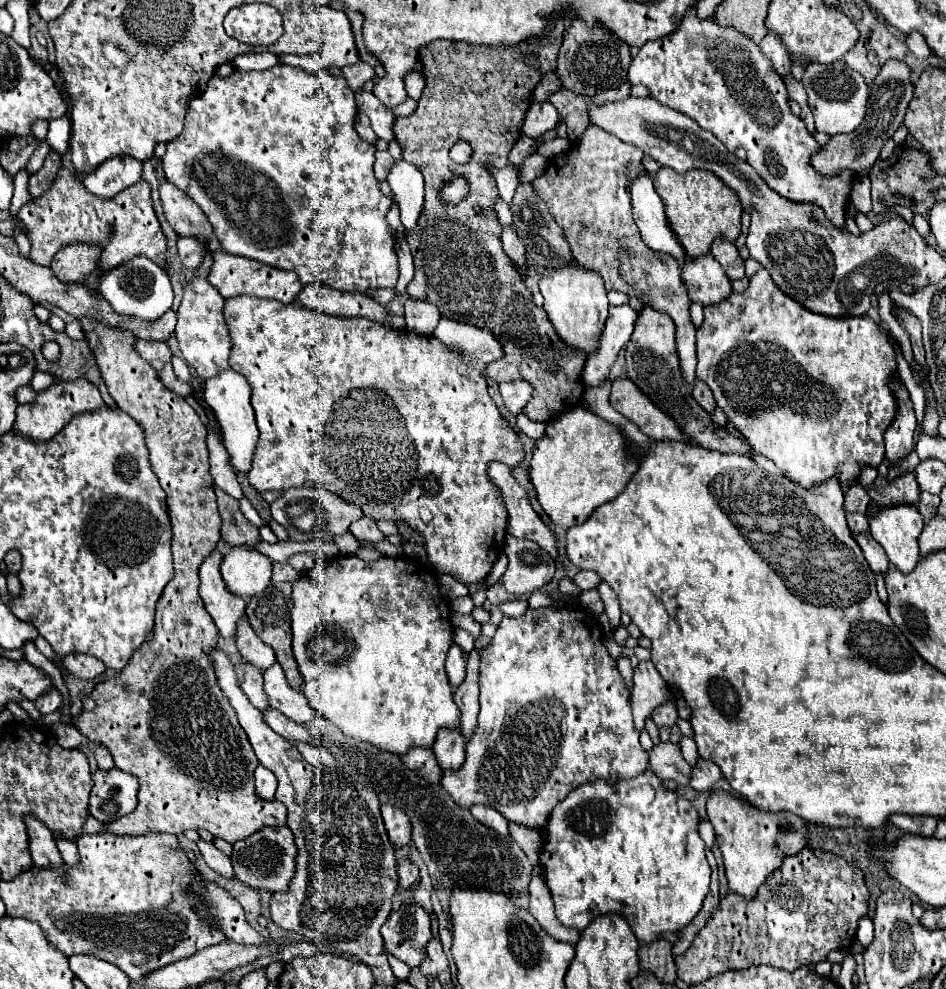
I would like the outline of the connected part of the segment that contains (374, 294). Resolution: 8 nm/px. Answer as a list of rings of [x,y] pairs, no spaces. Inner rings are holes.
[[[379,288],[379,290],[369,290],[367,292],[373,300],[377,300],[379,304],[387,304],[393,296],[395,296],[395,290],[391,290],[391,288]]]

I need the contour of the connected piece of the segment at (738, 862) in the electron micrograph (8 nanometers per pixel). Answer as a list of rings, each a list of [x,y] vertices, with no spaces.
[[[721,788],[707,798],[707,816],[715,828],[717,844],[723,854],[729,888],[745,898],[753,898],[767,876],[779,868],[785,856],[809,846],[809,824],[791,812],[765,812]]]

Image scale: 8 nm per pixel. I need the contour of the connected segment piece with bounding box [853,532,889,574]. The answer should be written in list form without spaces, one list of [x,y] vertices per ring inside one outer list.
[[[859,532],[859,534],[853,534],[853,538],[861,546],[871,570],[885,574],[889,570],[889,558],[885,556],[885,550],[873,540],[873,536],[869,532]]]

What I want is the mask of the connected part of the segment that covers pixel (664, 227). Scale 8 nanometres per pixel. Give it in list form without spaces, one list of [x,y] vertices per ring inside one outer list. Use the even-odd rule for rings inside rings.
[[[643,174],[631,186],[631,204],[635,226],[645,240],[645,244],[661,254],[669,254],[681,264],[689,260],[687,252],[681,248],[675,232],[669,228],[665,216],[665,204],[653,188],[653,180]]]

